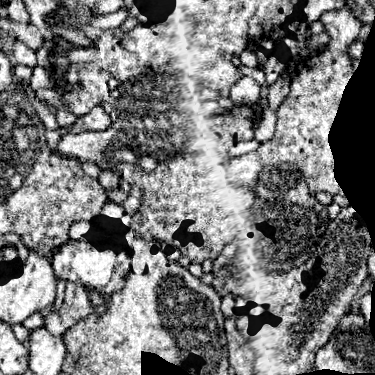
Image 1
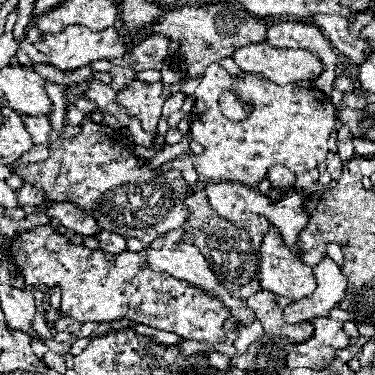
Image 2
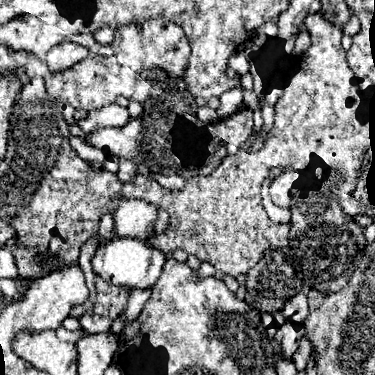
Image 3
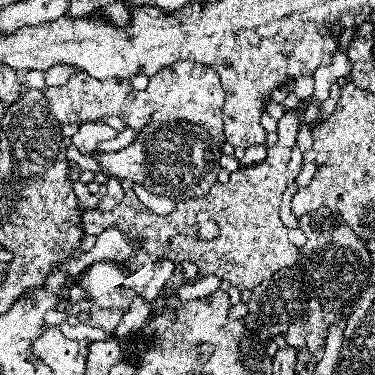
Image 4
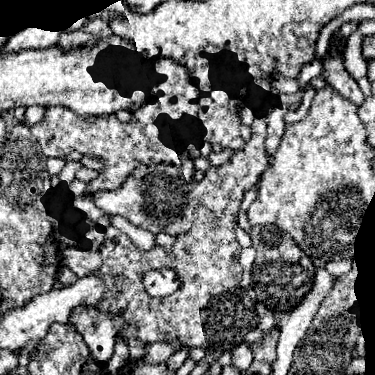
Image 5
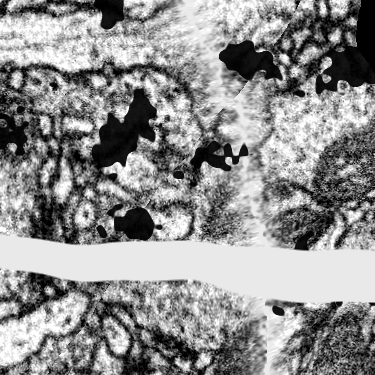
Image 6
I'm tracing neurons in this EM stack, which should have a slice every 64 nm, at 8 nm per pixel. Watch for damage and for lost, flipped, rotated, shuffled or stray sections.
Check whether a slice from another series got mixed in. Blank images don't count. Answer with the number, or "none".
2

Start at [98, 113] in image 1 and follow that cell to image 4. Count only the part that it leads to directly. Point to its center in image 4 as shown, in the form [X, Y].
[87, 140]

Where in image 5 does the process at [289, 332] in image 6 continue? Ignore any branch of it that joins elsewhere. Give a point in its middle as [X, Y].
[267, 321]

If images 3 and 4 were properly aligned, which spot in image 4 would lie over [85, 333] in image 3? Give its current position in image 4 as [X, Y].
[90, 333]

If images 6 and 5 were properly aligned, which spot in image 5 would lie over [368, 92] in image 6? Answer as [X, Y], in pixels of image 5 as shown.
[358, 138]

